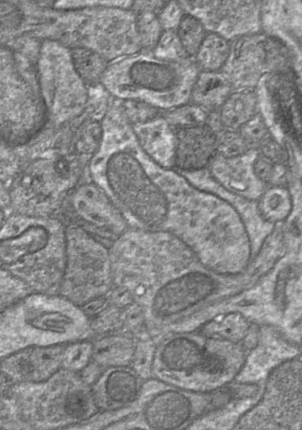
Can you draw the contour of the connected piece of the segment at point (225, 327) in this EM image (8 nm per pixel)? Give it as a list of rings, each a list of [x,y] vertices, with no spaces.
[[[229,313],[204,324],[199,332],[205,337],[222,338],[242,343],[250,323],[240,313]]]

